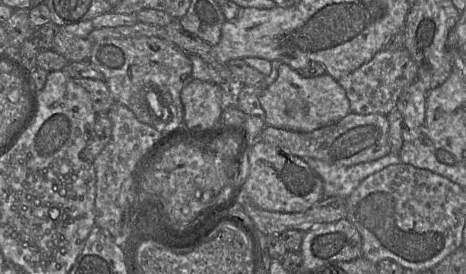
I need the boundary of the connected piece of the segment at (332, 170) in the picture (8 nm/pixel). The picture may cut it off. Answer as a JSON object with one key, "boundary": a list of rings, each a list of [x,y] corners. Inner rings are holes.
{"boundary":[[[394,152],[374,161],[351,166],[334,165],[315,158],[303,159],[323,180],[323,198],[331,196],[348,198],[369,175],[389,165],[401,163],[399,154]]]}

